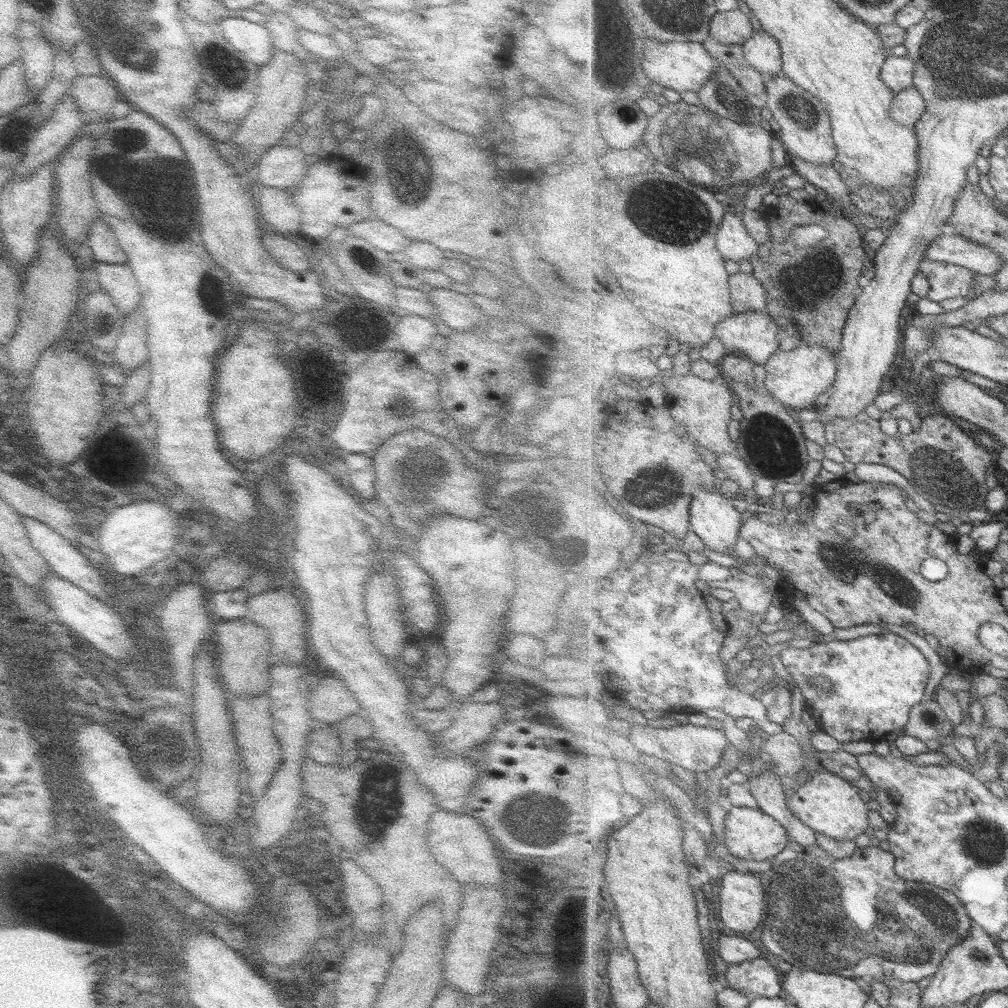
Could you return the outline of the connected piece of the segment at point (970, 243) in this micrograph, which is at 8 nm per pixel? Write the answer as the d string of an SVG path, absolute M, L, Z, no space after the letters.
M962 235L940 236L927 248L926 258L958 264L985 276L995 276L1004 266L997 252Z

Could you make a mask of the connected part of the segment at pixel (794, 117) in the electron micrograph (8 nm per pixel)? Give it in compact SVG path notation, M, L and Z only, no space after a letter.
M787 75L769 76L771 81L767 84L767 107L773 113L775 120L781 125L779 133L788 158L800 158L818 166L830 167L835 165L839 158L839 149L835 142L835 133L831 113L827 105L814 93L800 88L791 77Z

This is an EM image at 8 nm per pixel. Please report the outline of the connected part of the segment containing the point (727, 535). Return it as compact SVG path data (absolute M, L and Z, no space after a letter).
M699 492L694 499L691 510L692 530L703 540L705 546L720 553L729 553L738 546L741 530L746 520L746 513L740 512L734 502L724 498L722 493Z

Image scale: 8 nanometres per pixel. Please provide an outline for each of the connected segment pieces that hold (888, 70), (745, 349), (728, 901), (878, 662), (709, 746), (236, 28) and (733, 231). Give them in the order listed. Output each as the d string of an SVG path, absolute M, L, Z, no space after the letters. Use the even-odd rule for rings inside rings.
M890 54L883 68L883 79L897 94L915 86L917 62L908 56Z
M768 310L735 313L716 329L728 355L746 357L764 366L780 350L782 334L782 325Z
M752 870L729 871L724 876L720 893L724 925L736 932L756 932L765 922L766 908L769 908L762 880Z
M892 632L850 641L816 642L808 649L789 647L779 656L791 673L792 686L805 693L822 730L843 743L892 739L894 730L905 729L912 710L924 702L932 676L926 654ZM815 676L825 676L834 688L830 692L816 688L812 684Z
M690 722L668 728L640 726L640 748L646 754L668 760L672 764L680 764L694 772L707 772L708 774L712 772L721 764L730 745L724 729L716 729L711 726L695 726Z
M228 18L222 22L224 38L240 52L250 56L258 66L272 58L272 38L260 24L248 22L246 18Z
M736 211L726 213L718 235L718 248L726 260L740 263L751 262L761 249L761 244L752 238L743 218Z

